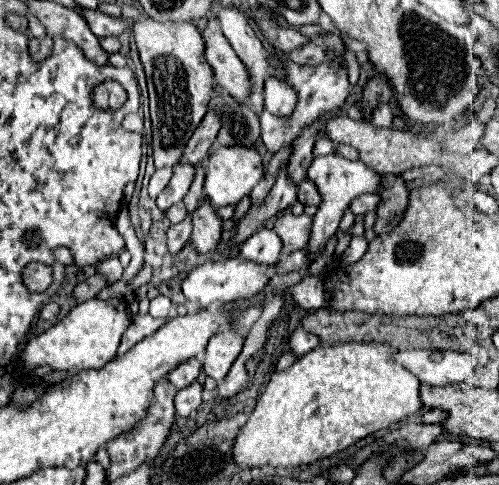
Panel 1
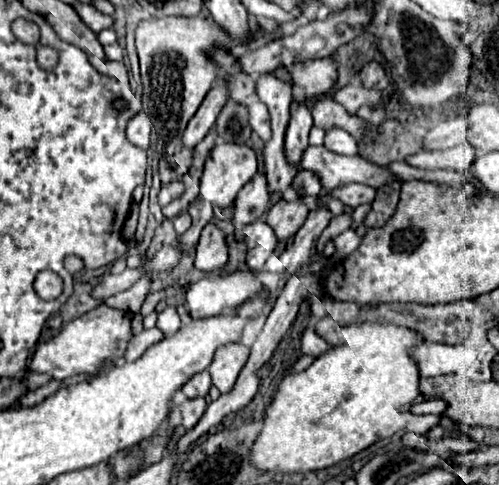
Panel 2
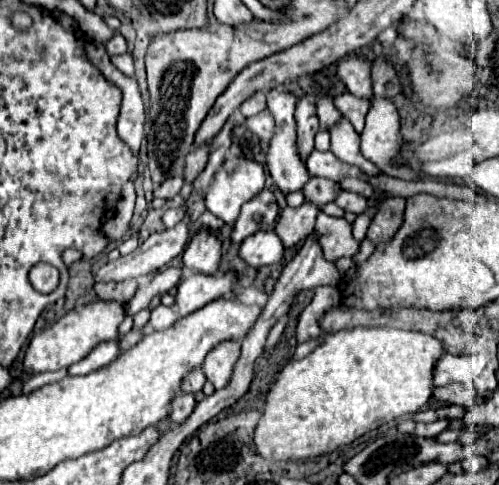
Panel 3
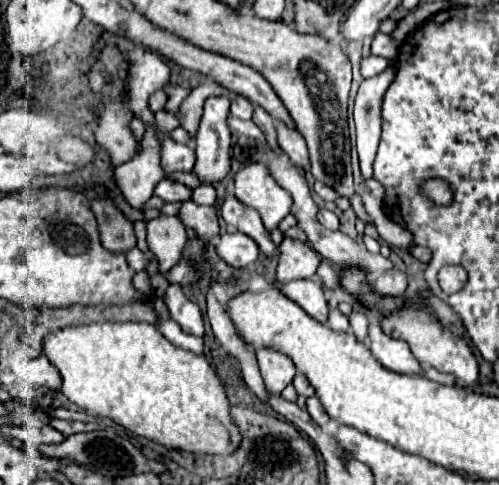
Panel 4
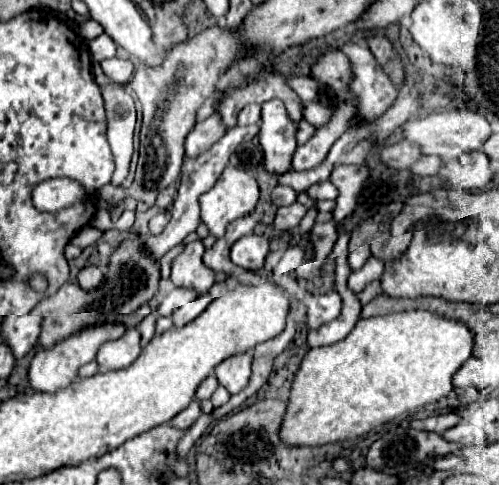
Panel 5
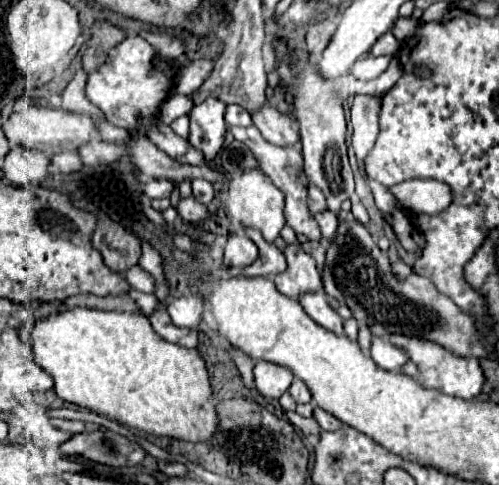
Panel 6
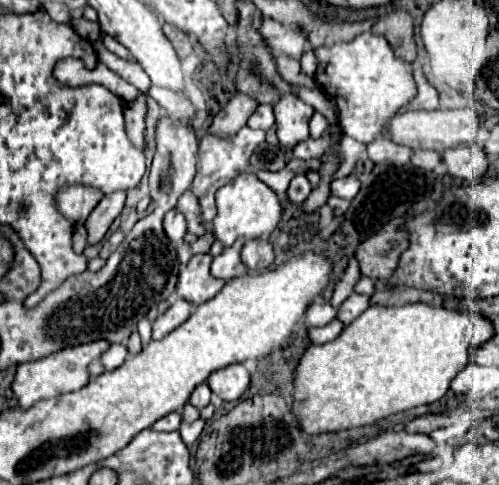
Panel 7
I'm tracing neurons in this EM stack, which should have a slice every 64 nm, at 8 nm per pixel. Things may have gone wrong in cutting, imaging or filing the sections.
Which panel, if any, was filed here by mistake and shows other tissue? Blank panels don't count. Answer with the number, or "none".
none

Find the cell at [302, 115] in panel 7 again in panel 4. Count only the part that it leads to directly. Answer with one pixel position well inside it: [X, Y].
[211, 143]

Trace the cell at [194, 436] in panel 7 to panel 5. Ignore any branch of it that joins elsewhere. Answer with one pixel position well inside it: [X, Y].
[265, 353]

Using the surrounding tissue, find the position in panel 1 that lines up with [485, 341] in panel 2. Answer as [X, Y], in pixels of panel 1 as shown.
[492, 349]

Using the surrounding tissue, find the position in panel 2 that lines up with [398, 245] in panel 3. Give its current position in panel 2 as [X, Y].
[391, 237]

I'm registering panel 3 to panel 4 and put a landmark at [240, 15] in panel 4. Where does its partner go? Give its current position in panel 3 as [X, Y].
[258, 15]

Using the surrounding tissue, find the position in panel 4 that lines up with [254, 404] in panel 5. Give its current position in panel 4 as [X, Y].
[255, 406]

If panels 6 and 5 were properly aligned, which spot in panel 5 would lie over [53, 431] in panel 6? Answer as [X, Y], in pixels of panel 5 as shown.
[456, 429]

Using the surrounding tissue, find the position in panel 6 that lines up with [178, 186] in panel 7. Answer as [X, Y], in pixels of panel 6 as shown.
[320, 186]

